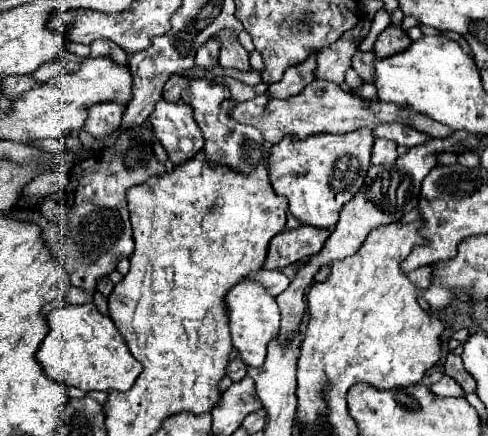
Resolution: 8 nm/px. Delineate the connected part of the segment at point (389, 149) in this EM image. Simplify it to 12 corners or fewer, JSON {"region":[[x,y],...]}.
{"region":[[376,138],[372,164],[390,166],[398,158],[394,140]]}

